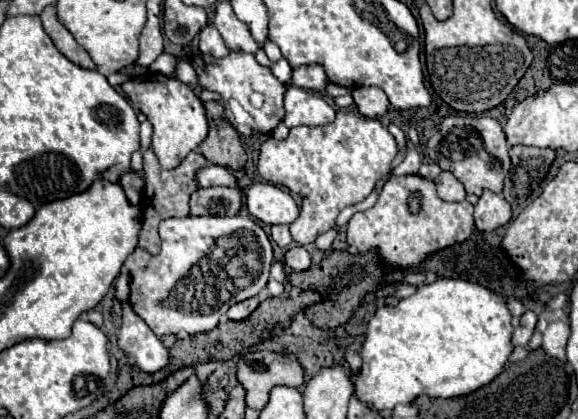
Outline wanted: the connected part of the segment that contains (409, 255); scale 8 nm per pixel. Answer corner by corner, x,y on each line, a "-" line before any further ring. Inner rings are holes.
397,176
389,178
375,202
373,208
357,212
351,216
347,226
347,244
357,252
365,252
371,246
377,246
379,256
395,268
411,268
411,264
423,264
431,252
449,248
451,244
461,244
473,232
473,206
463,202
445,202
437,196
435,184
421,176
-
419,196
419,212
411,212
409,198

